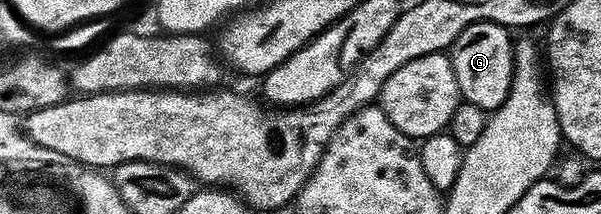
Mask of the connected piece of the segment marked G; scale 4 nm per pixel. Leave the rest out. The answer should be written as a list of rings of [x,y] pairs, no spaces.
[[[490,20],[465,24],[458,31],[448,57],[464,103],[479,106],[486,114],[492,114],[503,106],[512,86],[514,41],[510,29]]]

